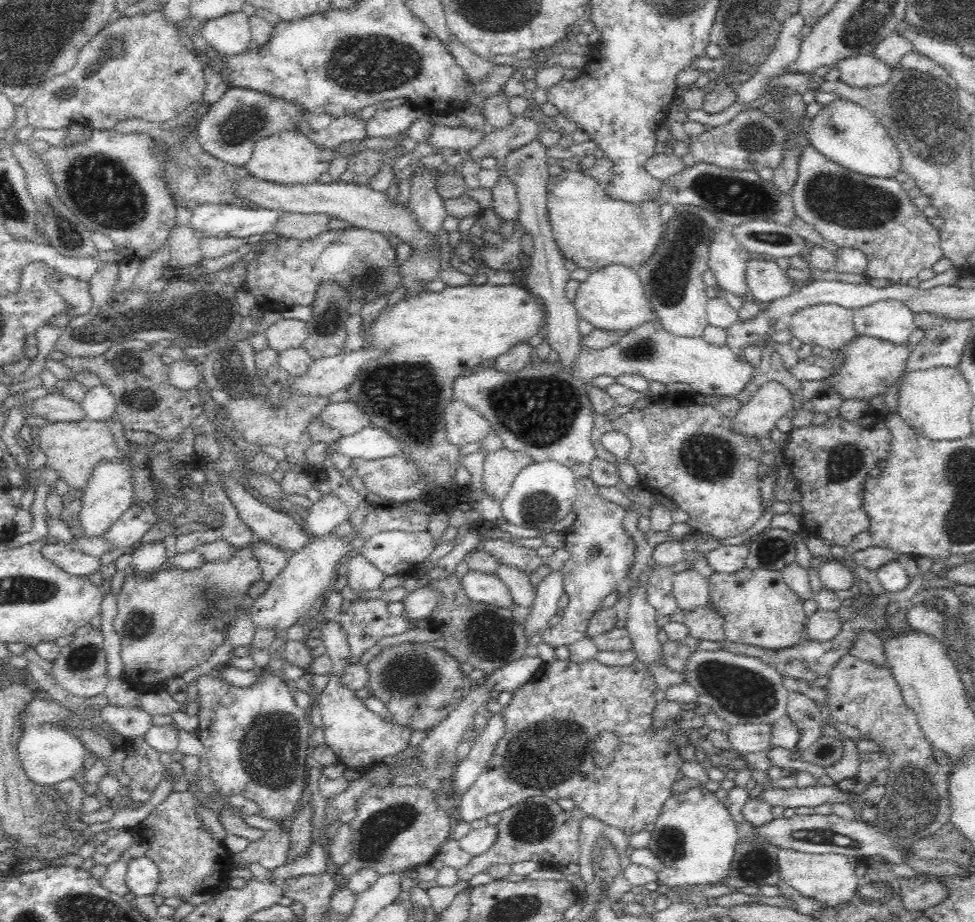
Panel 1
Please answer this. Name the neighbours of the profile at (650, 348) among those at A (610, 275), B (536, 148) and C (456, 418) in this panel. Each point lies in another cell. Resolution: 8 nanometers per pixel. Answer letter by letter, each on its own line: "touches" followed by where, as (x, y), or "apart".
A: touches (642, 323)
B: touches (571, 360)
C: touches (475, 411)

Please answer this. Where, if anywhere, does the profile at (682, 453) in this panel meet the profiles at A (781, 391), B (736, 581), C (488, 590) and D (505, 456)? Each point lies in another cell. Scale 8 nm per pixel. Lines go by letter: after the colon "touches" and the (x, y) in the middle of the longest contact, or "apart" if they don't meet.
A: touches (739, 431)
B: apart
C: apart
D: apart

